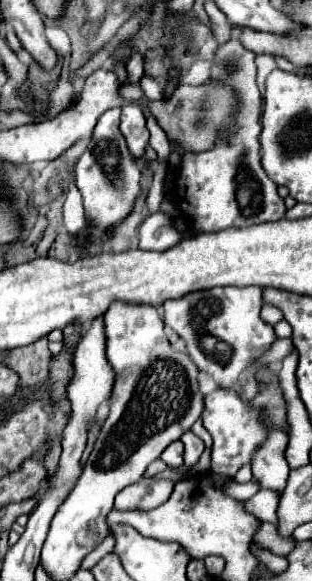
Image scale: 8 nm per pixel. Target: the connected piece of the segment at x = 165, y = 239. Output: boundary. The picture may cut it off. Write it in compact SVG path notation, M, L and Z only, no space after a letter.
M162 210L148 216L140 226L140 250L168 250L176 246L184 234L174 226L174 220Z

